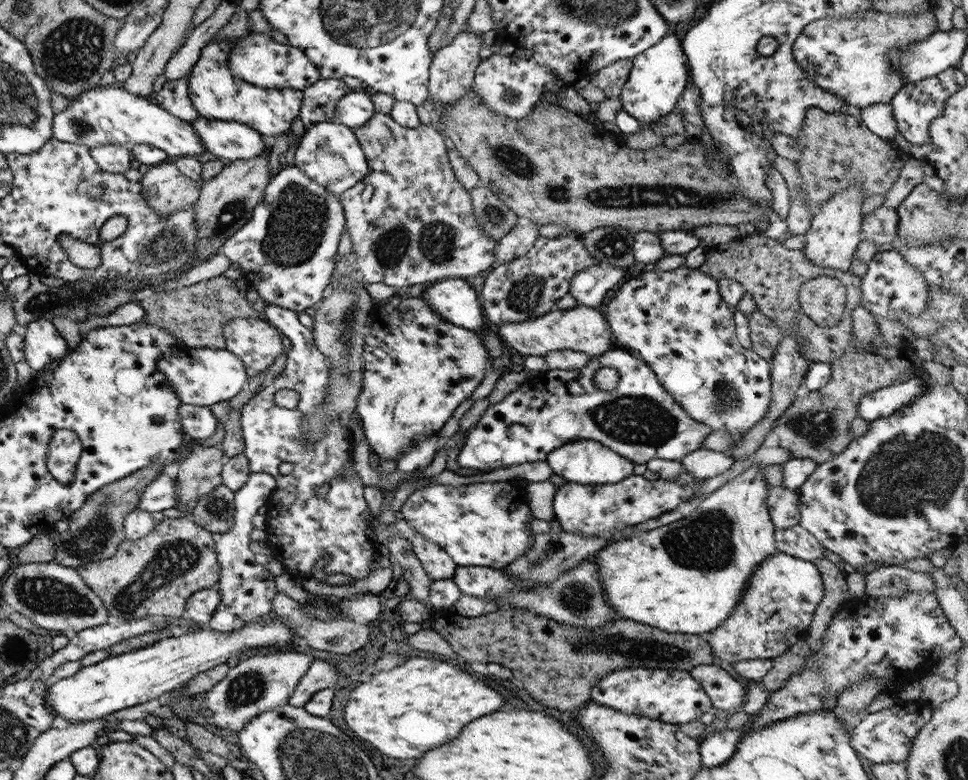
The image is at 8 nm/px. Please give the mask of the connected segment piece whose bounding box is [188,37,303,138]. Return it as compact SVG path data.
M237 37L208 41L200 50L199 58L188 74L188 97L191 106L201 118L213 121L239 122L265 138L283 137L298 116L303 91L297 89L266 89L233 76L226 64L229 51Z

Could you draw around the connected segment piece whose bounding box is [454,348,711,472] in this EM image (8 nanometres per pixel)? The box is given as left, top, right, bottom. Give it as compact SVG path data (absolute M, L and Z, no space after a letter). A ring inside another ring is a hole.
M623 348L591 357L585 366L575 370L539 371L501 401L484 410L479 422L463 437L463 444L454 459L460 467L489 472L523 462L545 461L551 450L566 442L593 439L634 464L645 464L651 458L679 461L685 453L701 449L704 438L711 430L706 424L694 421L665 391L646 362L633 357ZM603 367L614 368L620 374L617 386L611 390L601 391L595 384L594 376Z

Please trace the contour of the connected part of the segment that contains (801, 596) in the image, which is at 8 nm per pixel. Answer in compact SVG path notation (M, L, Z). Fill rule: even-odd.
M775 551L753 569L747 588L735 610L716 629L711 629L707 643L715 657L736 664L745 660L772 660L795 642L805 639L813 612L823 596L823 584L816 566Z

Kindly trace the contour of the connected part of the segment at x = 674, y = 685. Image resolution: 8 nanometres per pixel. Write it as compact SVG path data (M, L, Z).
M645 667L611 671L598 678L591 687L589 700L625 714L638 714L674 725L699 720L702 714L712 711L709 697L689 672Z

